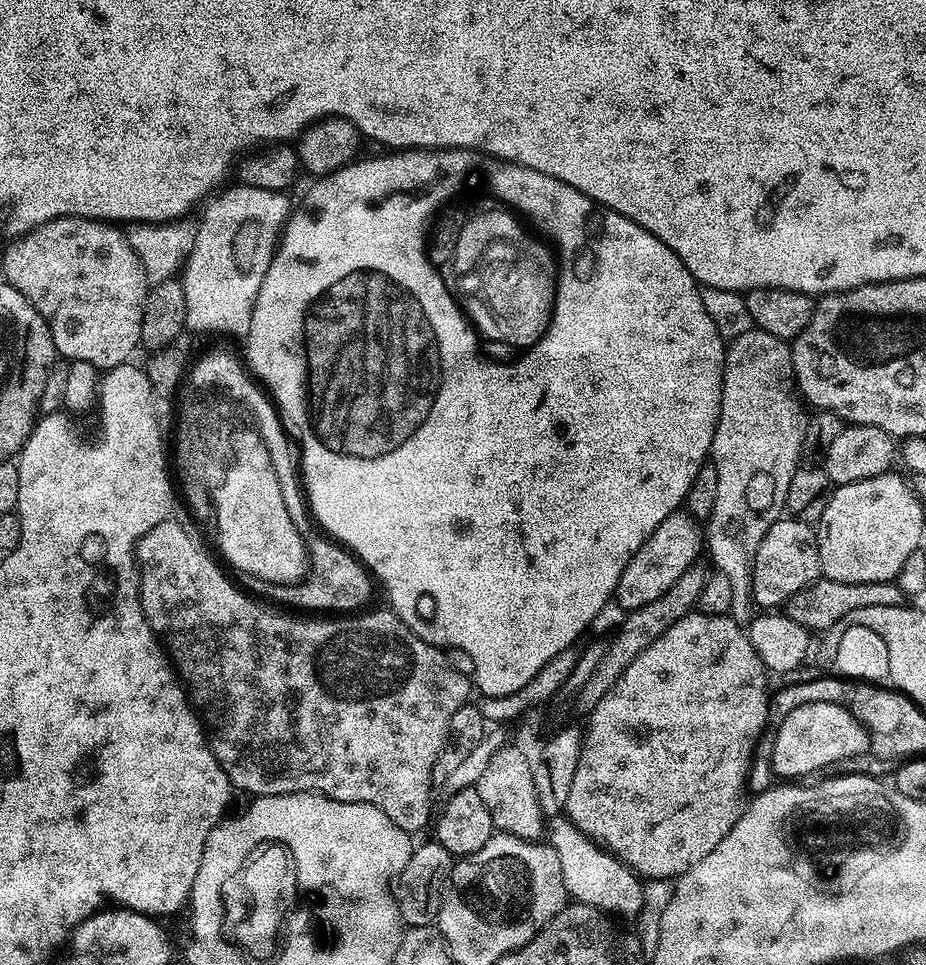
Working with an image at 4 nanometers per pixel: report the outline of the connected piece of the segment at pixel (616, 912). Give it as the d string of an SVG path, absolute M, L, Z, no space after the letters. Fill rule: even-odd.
M567 815L551 817L550 843L558 854L562 865L562 882L566 882L569 897L575 903L589 904L613 917L628 916L634 918L642 904L643 883L627 864L601 848L591 837L582 834L573 826Z

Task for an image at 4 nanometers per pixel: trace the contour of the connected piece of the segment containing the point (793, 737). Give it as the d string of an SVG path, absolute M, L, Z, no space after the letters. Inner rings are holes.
M810 702L806 706L798 706L791 714L786 714L786 722L775 729L776 737L772 740L772 768L780 776L808 776L819 768L828 768L839 760L852 760L863 752L869 751L868 732L859 720L847 712L842 706L830 702Z

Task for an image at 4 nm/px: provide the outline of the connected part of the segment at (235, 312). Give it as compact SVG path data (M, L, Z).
M241 183L235 187L226 189L221 196L213 195L207 201L209 204L204 217L195 225L196 241L182 268L182 283L186 294L186 328L189 333L213 332L216 336L248 337L254 302L258 298L262 278L266 278L266 270L276 254L282 229L288 222L290 207L288 208L288 200L283 191L275 192L269 188Z

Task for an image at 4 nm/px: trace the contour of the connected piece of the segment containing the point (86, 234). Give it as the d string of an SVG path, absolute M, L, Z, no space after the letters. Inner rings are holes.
M59 216L17 235L4 252L3 279L38 310L54 338L57 353L65 361L90 362L101 370L129 363L132 351L141 347L142 314L150 291L138 254L131 248L127 235L116 228L119 227L115 223L106 220Z

